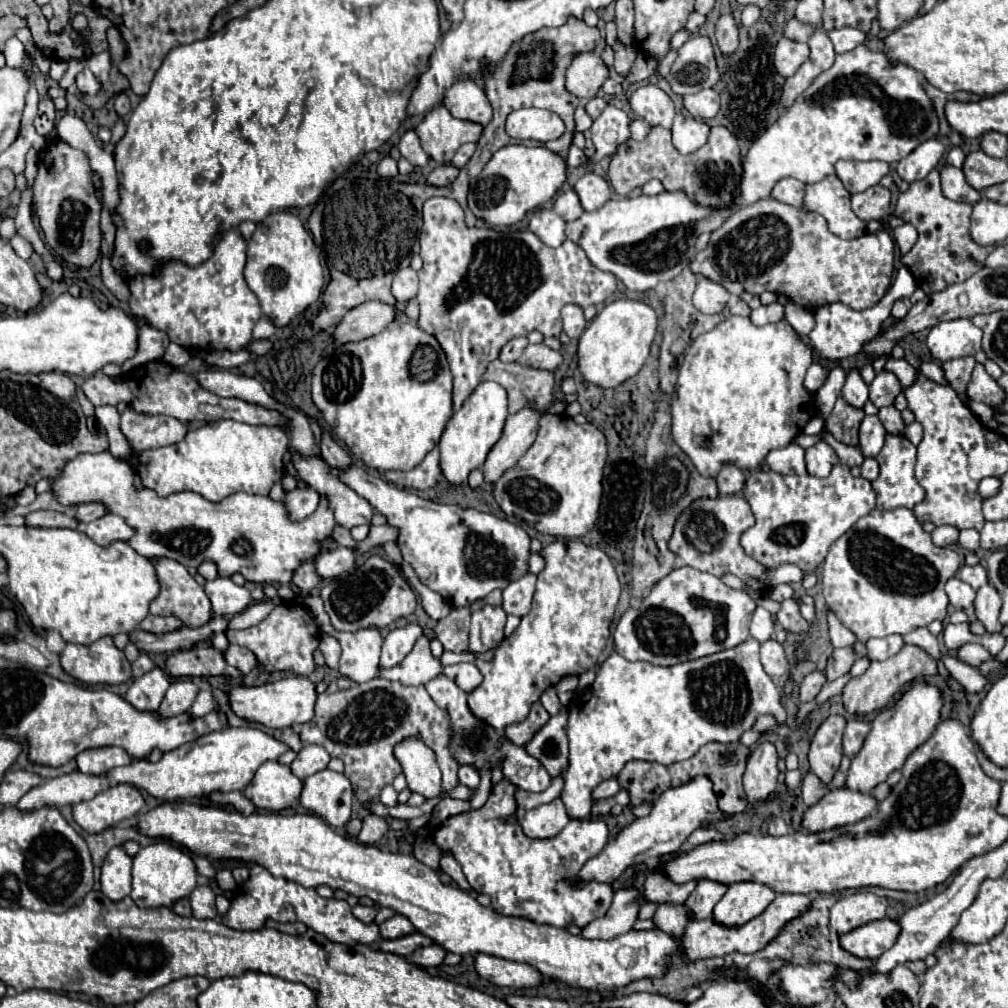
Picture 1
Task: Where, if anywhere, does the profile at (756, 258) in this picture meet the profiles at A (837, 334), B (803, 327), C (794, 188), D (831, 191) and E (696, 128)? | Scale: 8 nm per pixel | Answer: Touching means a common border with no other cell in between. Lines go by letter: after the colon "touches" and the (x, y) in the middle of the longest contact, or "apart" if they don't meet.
A: touches (859, 309)
B: touches (801, 305)
C: touches (785, 203)
D: touches (835, 233)
E: apart

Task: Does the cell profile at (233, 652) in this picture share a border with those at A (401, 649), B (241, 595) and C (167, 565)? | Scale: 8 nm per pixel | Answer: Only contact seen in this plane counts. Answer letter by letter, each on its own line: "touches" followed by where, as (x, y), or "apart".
A: apart
B: apart
C: apart

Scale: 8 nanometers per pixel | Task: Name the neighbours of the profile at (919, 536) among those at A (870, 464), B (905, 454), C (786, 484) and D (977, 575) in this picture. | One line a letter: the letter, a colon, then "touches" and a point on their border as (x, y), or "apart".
A: apart
B: touches (894, 509)
C: touches (842, 535)
D: touches (958, 569)

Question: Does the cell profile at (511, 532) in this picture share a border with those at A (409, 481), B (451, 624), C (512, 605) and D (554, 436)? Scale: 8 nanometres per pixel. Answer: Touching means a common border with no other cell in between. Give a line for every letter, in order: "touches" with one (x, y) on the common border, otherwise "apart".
A: touches (398, 486)
B: touches (461, 606)
C: touches (515, 580)
D: touches (507, 517)

